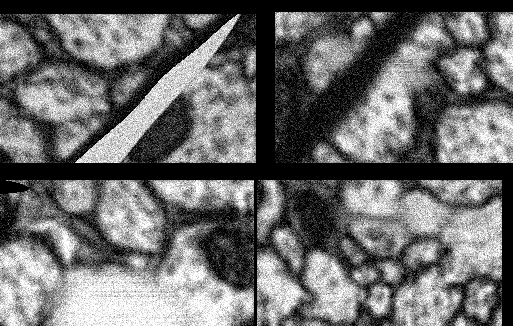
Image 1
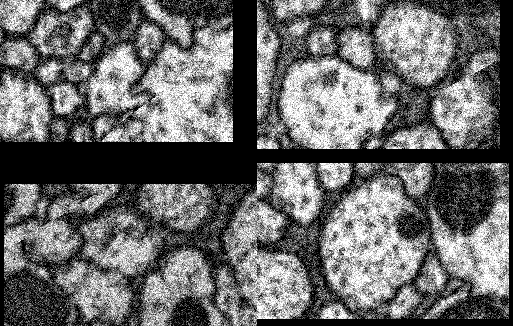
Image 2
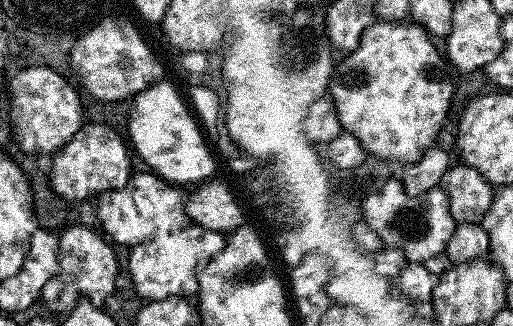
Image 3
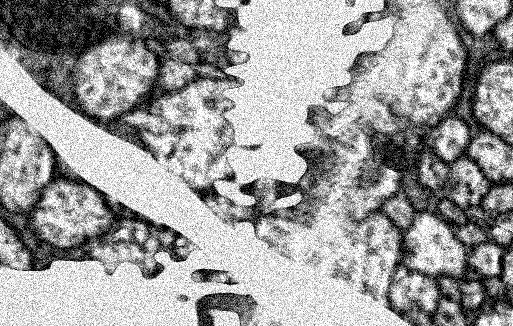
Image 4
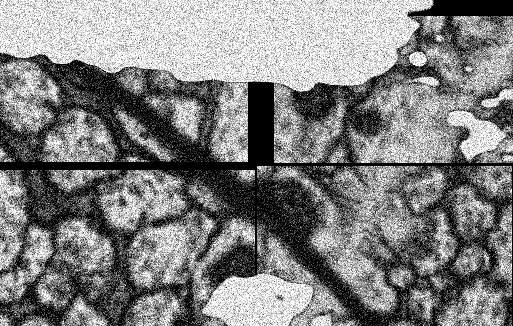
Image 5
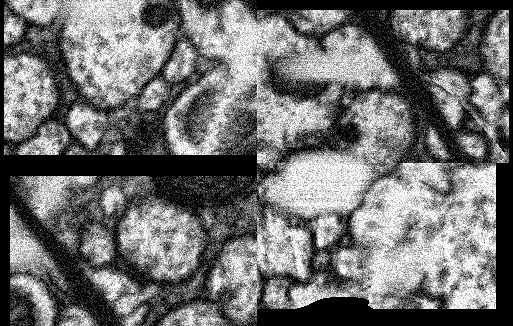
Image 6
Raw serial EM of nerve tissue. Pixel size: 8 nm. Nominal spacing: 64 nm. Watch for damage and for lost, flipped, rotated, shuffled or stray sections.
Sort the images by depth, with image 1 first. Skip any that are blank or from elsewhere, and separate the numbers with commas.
1, 2, 4, 6, 5, 3

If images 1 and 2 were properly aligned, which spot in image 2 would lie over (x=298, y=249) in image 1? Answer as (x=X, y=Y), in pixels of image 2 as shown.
(x=139, y=42)

